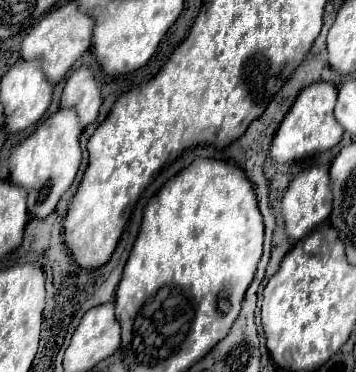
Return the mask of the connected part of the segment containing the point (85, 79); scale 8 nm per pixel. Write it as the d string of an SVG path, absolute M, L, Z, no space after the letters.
M81 65L71 73L63 87L61 107L73 107L83 127L97 119L101 107L101 83L95 79L91 67Z

